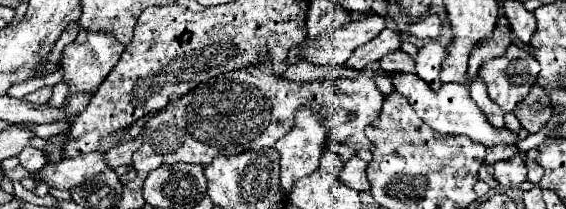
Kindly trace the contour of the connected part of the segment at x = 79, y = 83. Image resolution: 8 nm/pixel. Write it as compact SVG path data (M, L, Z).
M80 29L78 37L70 45L66 45L64 59L62 59L64 81L70 83L70 93L76 93L76 91L92 91L96 87L100 87L100 83L106 79L106 75L118 63L122 51L124 51L124 45L120 45L112 35L90 33L90 31Z

